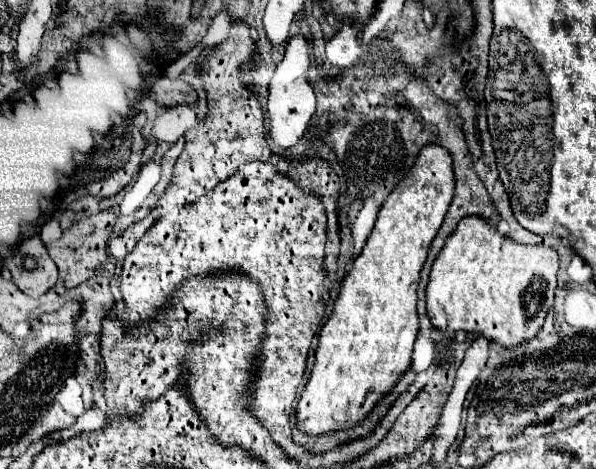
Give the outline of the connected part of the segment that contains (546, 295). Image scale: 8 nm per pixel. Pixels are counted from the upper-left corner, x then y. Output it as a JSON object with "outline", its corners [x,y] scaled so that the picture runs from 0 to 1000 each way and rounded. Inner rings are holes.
{"outline":[[[787,458],[777,463],[760,501],[747,510],[716,603],[716,663],[723,689],[750,706],[757,723],[767,706],[814,714],[844,740],[861,740],[881,723],[891,723],[908,701],[918,663],[928,650],[935,612],[935,569],[938,544],[931,531],[914,522],[871,522],[857,505],[841,501],[831,484],[814,475],[814,463]]]}

